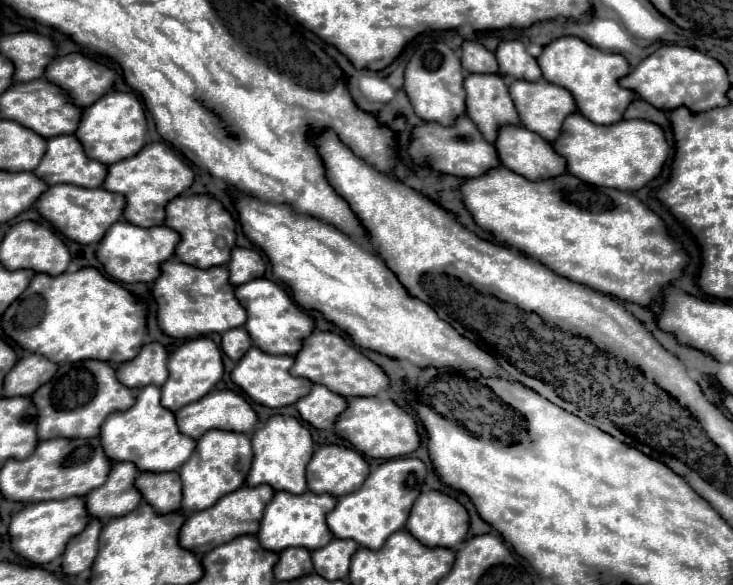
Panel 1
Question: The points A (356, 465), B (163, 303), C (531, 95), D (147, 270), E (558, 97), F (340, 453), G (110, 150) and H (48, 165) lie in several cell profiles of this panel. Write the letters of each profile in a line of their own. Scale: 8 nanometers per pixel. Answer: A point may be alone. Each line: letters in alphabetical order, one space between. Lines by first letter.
A F
B
C E
D
G
H

